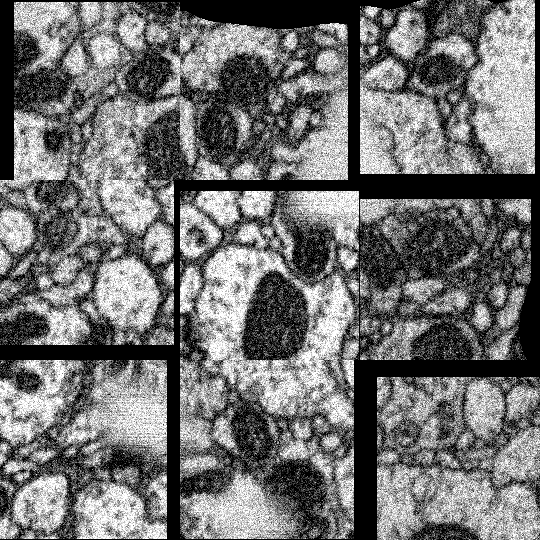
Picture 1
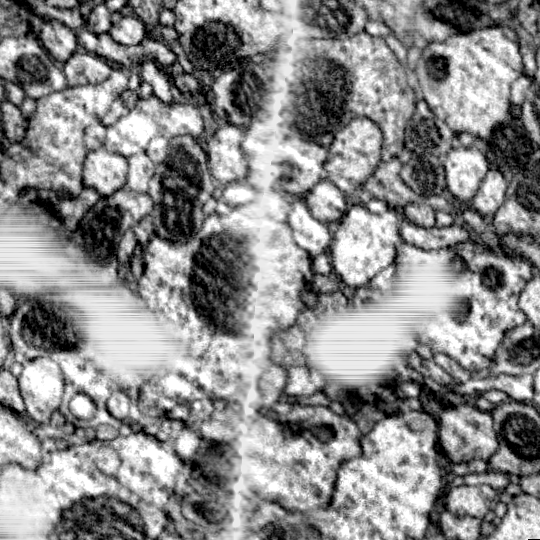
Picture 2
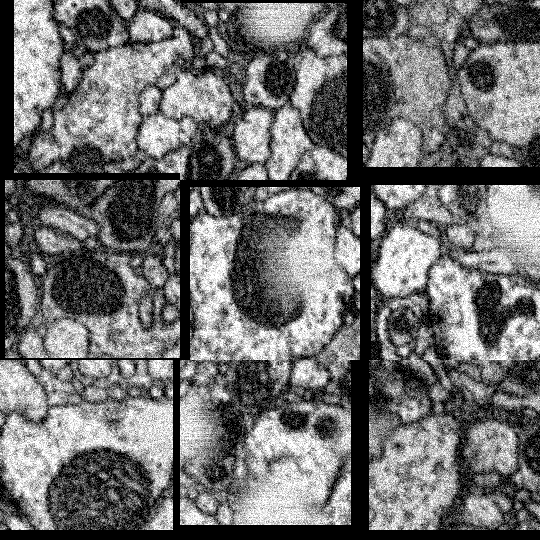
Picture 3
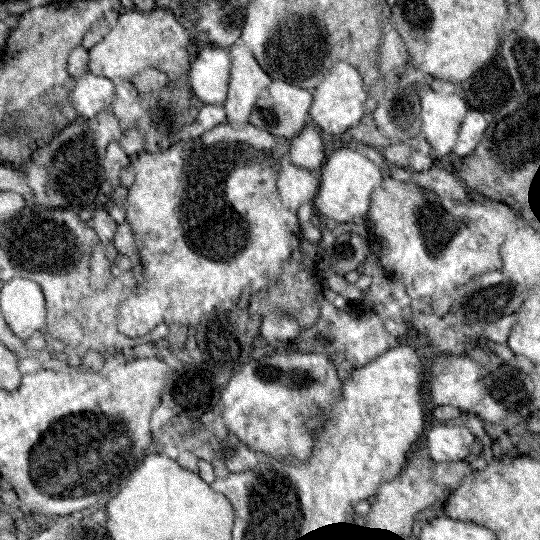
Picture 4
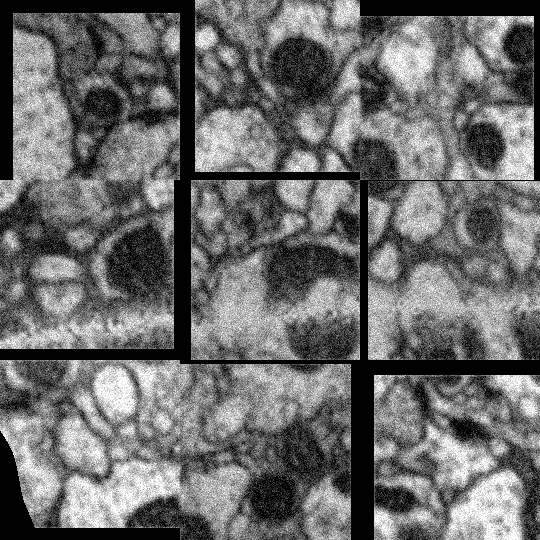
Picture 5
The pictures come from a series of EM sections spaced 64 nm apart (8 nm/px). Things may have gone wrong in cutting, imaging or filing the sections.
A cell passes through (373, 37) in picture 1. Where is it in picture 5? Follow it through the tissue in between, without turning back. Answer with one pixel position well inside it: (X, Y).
(172, 40)

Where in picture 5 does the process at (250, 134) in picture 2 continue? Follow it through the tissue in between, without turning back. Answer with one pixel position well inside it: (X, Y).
(333, 193)

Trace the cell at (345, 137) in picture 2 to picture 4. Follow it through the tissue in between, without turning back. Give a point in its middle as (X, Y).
(339, 104)

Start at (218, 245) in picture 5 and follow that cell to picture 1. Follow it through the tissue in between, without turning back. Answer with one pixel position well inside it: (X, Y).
(347, 260)

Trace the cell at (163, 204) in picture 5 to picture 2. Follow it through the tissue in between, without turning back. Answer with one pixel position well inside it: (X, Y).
(106, 172)

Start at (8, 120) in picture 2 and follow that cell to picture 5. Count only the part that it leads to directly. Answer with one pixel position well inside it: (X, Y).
(87, 146)

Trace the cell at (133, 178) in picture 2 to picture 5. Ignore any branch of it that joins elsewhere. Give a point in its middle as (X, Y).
(209, 220)

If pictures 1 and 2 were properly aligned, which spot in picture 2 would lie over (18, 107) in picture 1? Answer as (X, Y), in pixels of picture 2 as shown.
(468, 29)

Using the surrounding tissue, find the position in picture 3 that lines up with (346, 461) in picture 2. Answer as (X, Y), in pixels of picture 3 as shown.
(346, 455)

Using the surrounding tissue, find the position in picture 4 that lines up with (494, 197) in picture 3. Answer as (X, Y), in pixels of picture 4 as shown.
(430, 115)

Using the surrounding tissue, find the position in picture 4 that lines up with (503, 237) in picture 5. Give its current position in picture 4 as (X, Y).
(424, 124)

